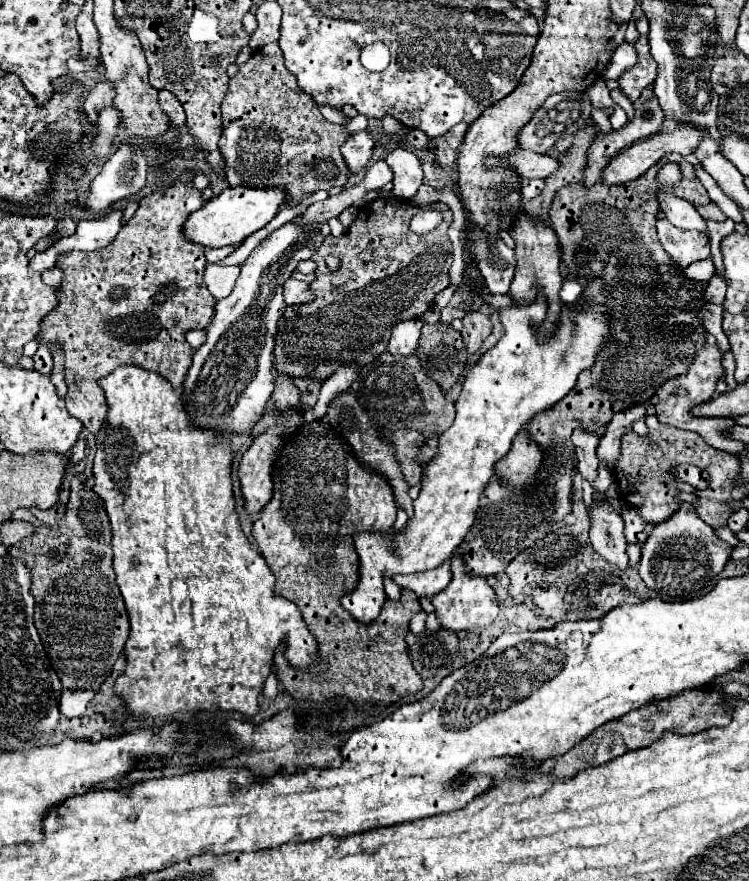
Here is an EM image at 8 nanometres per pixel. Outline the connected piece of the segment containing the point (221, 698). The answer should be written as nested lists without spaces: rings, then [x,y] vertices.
[[[124,365],[114,369],[110,375],[102,377],[98,385],[104,389],[106,401],[108,401],[108,415],[102,425],[102,429],[96,435],[96,457],[94,457],[94,491],[104,501],[104,509],[108,513],[110,525],[112,525],[112,551],[114,551],[114,573],[116,583],[126,597],[126,611],[130,619],[130,637],[126,641],[124,653],[126,653],[126,669],[124,675],[116,679],[116,693],[126,701],[126,707],[134,715],[150,715],[150,717],[172,717],[174,713],[194,713],[194,711],[240,711],[246,717],[254,717],[258,713],[258,697],[262,693],[264,681],[272,669],[272,657],[276,647],[284,641],[286,643],[286,659],[292,665],[310,669],[310,671],[322,671],[326,669],[324,663],[320,663],[316,655],[318,643],[314,637],[310,637],[310,631],[300,615],[300,611],[294,607],[292,601],[286,601],[282,597],[274,597],[274,575],[270,573],[266,561],[260,557],[258,551],[254,551],[246,539],[246,535],[240,529],[240,521],[236,515],[234,505],[234,493],[232,493],[232,445],[228,437],[218,437],[218,433],[210,429],[196,429],[196,425],[190,425],[190,417],[182,405],[182,387],[172,387],[166,379],[162,379],[156,371],[146,371],[142,367]]]

